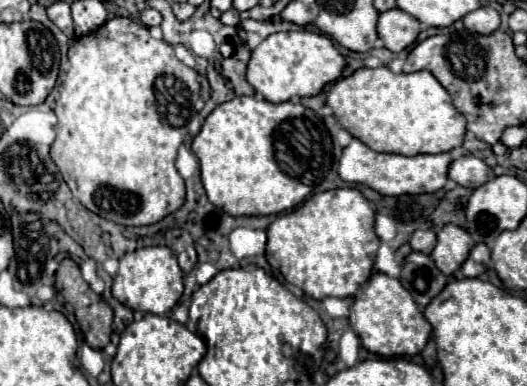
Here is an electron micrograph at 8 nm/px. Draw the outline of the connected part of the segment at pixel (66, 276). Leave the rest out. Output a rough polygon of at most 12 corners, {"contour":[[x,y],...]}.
{"contour":[[74,260],[60,262],[56,290],[74,306],[86,342],[102,350],[112,308],[90,290]]}

